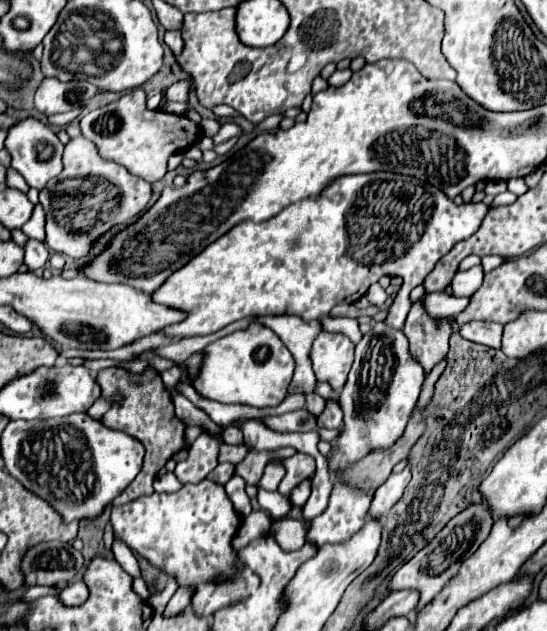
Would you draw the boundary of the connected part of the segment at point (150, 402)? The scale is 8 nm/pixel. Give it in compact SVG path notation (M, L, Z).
M111 367L111 369L103 369L103 371L97 373L97 383L101 385L101 391L103 391L105 397L113 395L113 393L121 393L123 395L123 401L113 405L113 409L109 409L109 413L105 413L101 417L101 423L105 427L109 427L109 429L117 429L117 431L123 431L123 433L135 437L145 447L143 469L135 477L133 485L129 485L119 497L113 499L113 505L123 505L123 503L133 501L135 497L151 495L153 493L153 481L155 481L159 469L177 451L189 447L187 441L185 441L185 425L173 415L171 395L163 387L163 381L161 381L159 373L153 371L153 369L147 369L143 375L133 375L133 373L127 373L123 369Z

